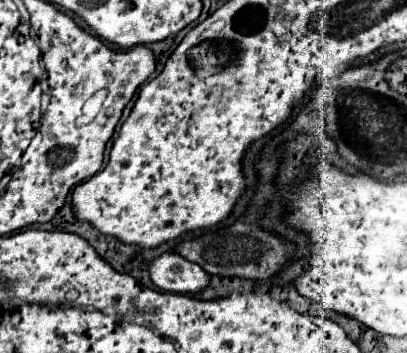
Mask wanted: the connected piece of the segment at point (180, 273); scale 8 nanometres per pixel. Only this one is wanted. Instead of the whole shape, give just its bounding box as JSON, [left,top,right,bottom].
[150,254,210,294]

